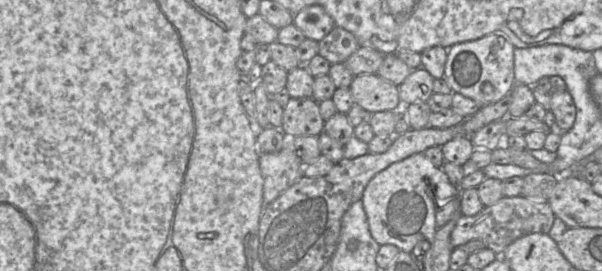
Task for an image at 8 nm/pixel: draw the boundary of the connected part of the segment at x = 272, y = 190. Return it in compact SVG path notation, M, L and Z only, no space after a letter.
M292 145L278 152L260 154L259 166L263 177L263 207L303 177L304 166Z

